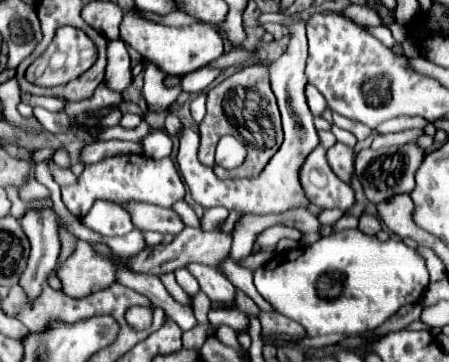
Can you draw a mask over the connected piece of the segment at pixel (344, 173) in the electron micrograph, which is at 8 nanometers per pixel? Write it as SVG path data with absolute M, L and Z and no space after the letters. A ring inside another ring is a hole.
M336 143L334 147L328 149L328 163L330 167L336 171L336 175L350 185L352 181L352 173L354 173L354 151L342 143Z

